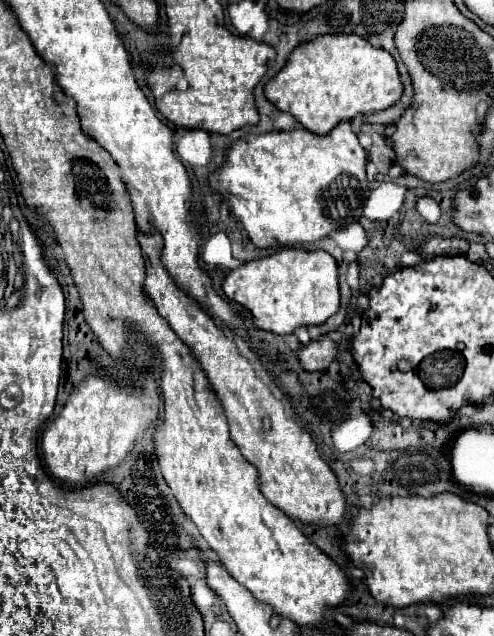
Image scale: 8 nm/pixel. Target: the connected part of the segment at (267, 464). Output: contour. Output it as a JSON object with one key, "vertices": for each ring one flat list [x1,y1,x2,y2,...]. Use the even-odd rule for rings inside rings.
{"vertices":[[153,228,147,234,139,230,137,240,141,244,145,260,145,286,143,292,157,308,159,316,165,318,171,330,191,348,193,356,199,360,209,388,223,406,225,418,229,422,229,436,233,444,241,450,245,460,257,468,259,488,265,498,283,510,289,518,299,518,301,522,317,524,337,524,345,514,345,496,331,468,323,462,317,452,315,442,309,432,303,430,293,416,287,412,285,402,275,398,265,380,255,372,253,364,243,358,231,338,227,338,205,314,199,304,177,286,173,278,165,272,161,264,161,236],[269,416,271,428,263,428,263,418]]}

